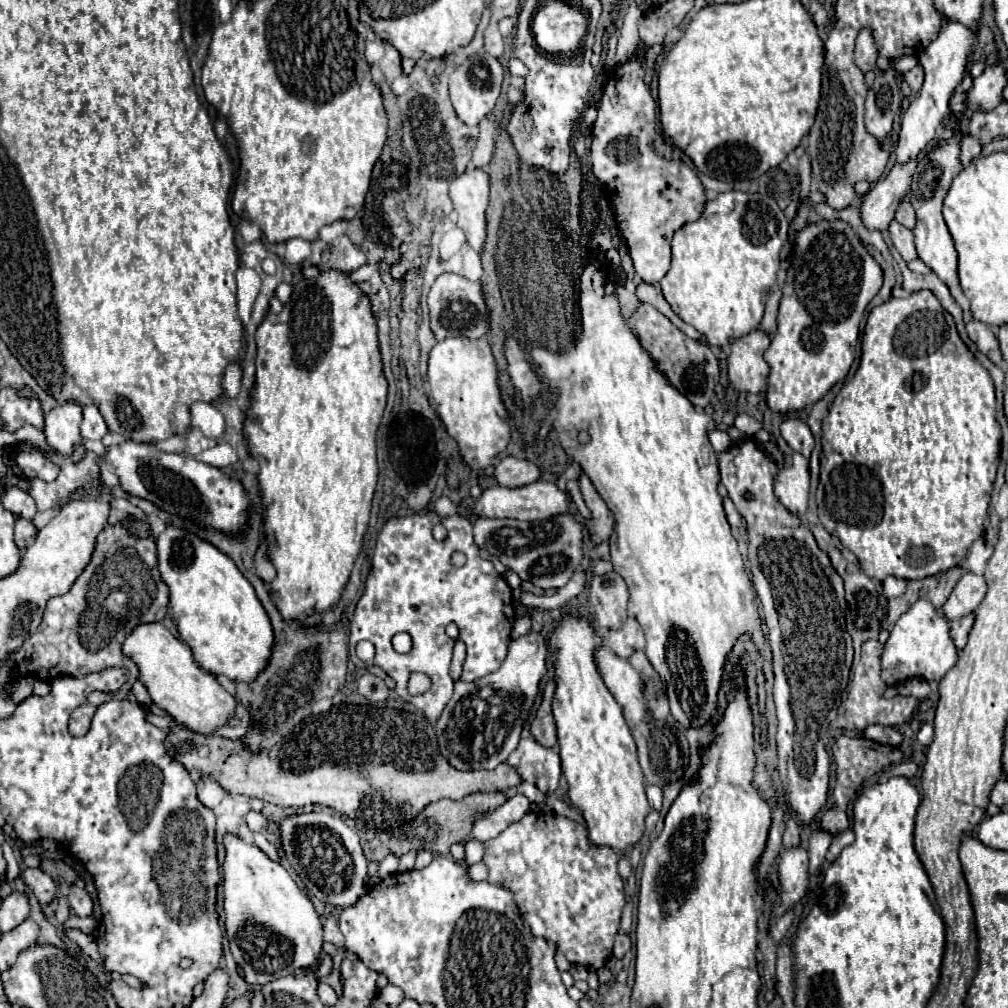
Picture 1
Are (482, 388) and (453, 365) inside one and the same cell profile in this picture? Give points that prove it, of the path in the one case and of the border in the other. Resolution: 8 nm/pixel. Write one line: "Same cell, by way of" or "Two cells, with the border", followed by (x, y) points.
Same cell, by way of (466, 376)

